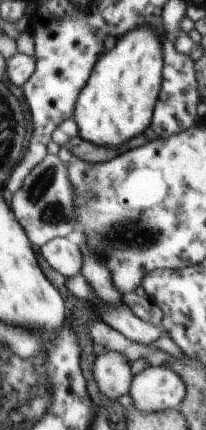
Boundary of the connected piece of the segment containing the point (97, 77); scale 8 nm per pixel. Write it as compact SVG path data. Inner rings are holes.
M140 26L128 32L112 50L104 51L98 58L86 85L80 90L73 119L78 125L78 136L97 146L120 148L138 137L151 125L153 109L159 96L163 70L163 44L151 26Z

